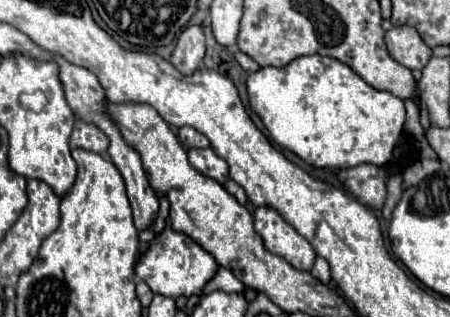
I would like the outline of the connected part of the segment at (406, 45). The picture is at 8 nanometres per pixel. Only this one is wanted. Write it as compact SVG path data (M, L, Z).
M392 26L386 32L386 46L390 56L410 70L422 70L432 56L432 50L412 26Z

